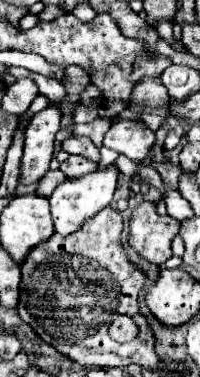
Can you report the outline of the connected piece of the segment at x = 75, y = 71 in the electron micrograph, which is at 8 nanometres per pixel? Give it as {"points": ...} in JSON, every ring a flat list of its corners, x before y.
{"points":[[69,65,67,71,67,81,65,81,65,91,67,91,67,97,61,101,61,109,65,109,65,119,61,121,63,127,71,125,71,111,73,111,73,103,77,103,77,95,79,91,89,83,89,73,79,67,79,65]]}

